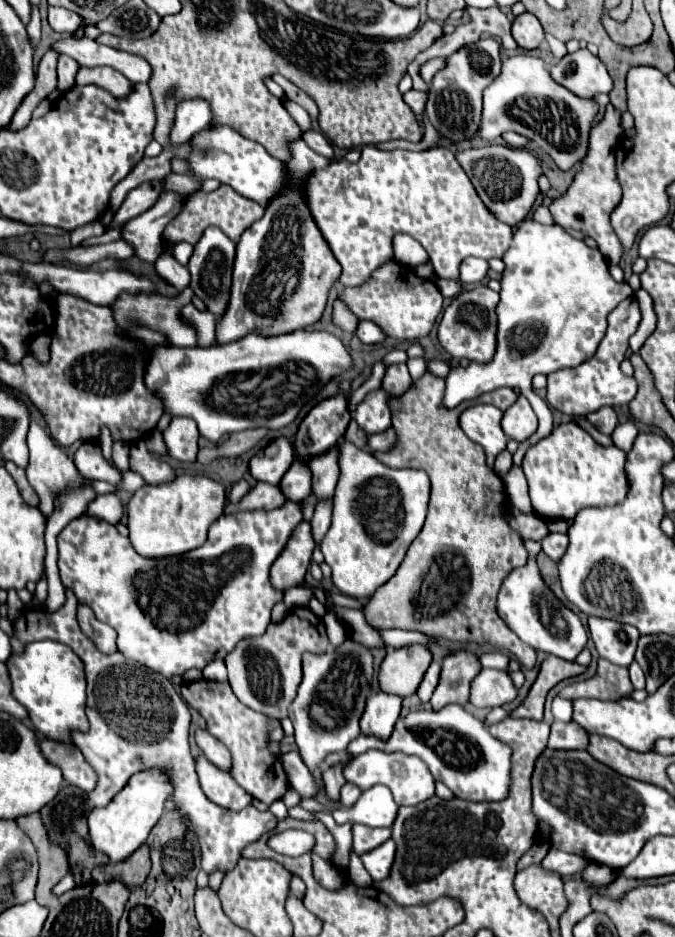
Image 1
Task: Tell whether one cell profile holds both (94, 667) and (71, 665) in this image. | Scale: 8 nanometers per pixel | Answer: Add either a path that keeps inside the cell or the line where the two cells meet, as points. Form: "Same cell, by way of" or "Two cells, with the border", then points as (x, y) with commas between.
Two cells, with the border (18, 653), (22, 652), (22, 647), (26, 643), (34, 641), (54, 640), (69, 646), (83, 661), (85, 667), (87, 677), (86, 715), (89, 722)

